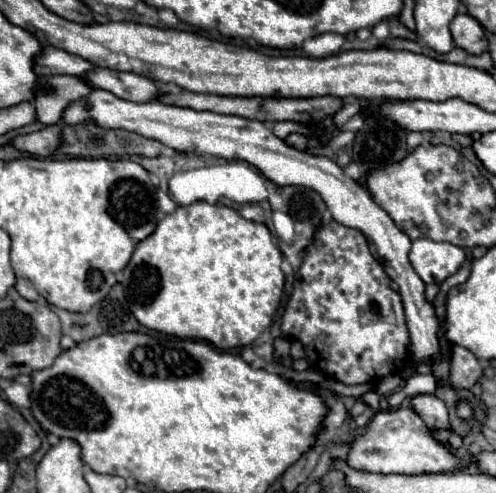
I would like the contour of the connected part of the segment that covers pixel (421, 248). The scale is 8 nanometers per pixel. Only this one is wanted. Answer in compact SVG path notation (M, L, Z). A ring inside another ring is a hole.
M418 238L412 242L410 248L410 264L414 272L426 284L442 284L448 276L458 272L464 262L464 250L448 244L448 242L434 242L430 238Z

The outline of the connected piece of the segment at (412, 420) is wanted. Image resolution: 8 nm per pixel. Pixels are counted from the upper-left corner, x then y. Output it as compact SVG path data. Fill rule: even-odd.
M398 408L394 412L378 410L366 426L366 432L358 436L348 450L348 466L362 472L384 474L422 474L422 472L450 472L458 460L448 446L436 442L430 436L428 426L410 408Z

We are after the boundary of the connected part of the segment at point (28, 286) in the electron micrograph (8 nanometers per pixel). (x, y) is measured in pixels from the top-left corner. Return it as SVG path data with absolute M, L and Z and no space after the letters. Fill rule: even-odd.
M20 278L18 282L16 282L16 286L14 286L18 292L20 292L20 296L24 296L26 300L40 300L40 296L38 296L38 292L34 290L34 286L32 286L32 282L30 280L24 280L24 278Z

